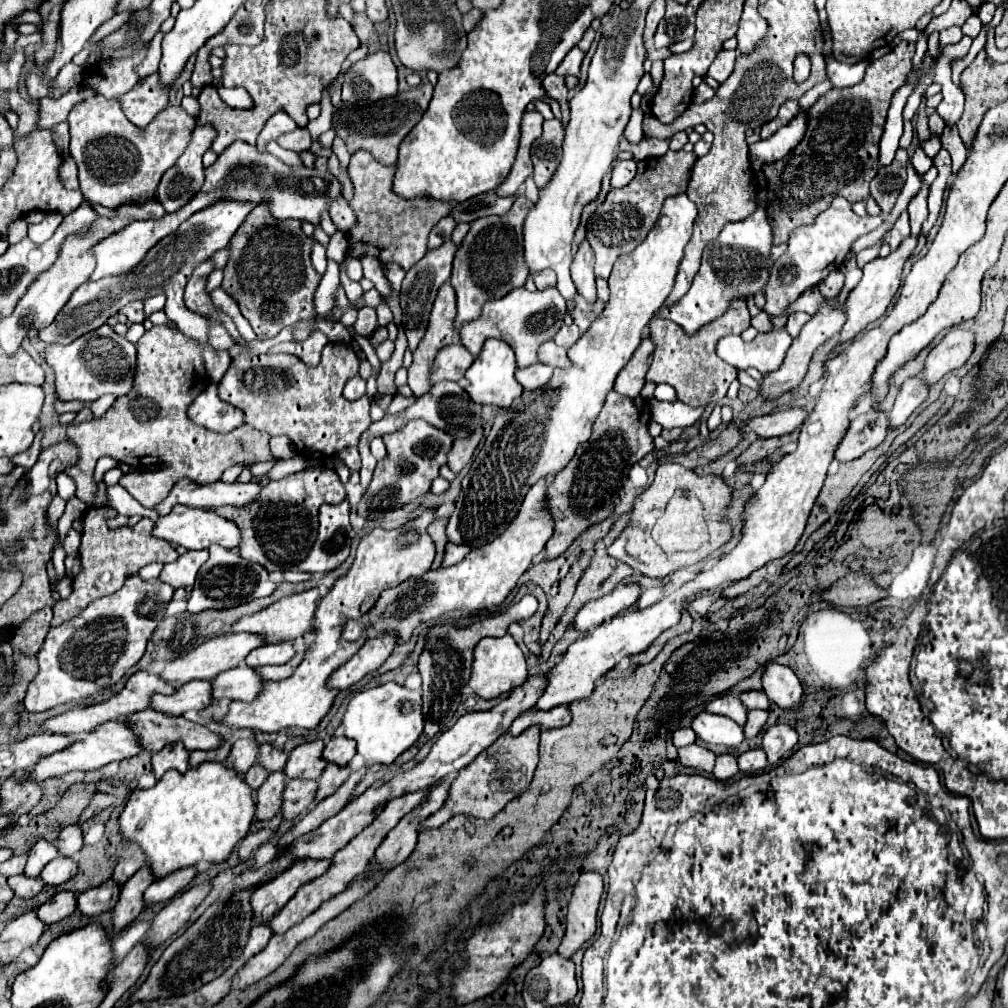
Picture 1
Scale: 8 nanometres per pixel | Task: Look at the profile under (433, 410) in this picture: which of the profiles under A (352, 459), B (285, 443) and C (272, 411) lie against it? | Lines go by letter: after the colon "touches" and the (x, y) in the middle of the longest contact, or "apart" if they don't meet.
A: touches (360, 457)
B: apart
C: touches (363, 433)

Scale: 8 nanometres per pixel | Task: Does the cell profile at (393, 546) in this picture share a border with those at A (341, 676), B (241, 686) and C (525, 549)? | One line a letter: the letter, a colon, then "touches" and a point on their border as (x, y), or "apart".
A: touches (338, 667)
B: touches (252, 699)
C: touches (372, 605)

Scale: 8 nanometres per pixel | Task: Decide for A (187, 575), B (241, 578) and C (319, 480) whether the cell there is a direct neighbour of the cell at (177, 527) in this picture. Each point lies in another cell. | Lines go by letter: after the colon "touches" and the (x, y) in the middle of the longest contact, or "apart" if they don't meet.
A: touches (197, 549)
B: touches (219, 545)
C: touches (233, 521)

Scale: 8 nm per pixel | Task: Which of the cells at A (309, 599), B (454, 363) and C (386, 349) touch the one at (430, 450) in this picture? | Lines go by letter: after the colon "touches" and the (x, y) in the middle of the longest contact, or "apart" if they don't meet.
A: apart
B: apart
C: apart

